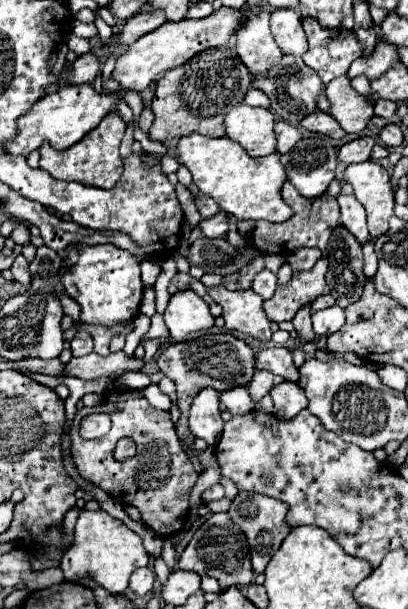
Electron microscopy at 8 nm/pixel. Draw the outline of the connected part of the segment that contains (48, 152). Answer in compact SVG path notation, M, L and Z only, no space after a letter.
M112 111L82 141L78 141L76 145L64 149L64 151L58 151L58 149L50 147L48 143L44 143L40 147L40 155L42 155L40 169L48 171L54 179L76 181L76 183L92 185L92 187L100 187L100 189L112 189L122 175L122 157L120 157L118 149L120 149L124 131L126 131L126 123L122 121L122 117L118 113Z

